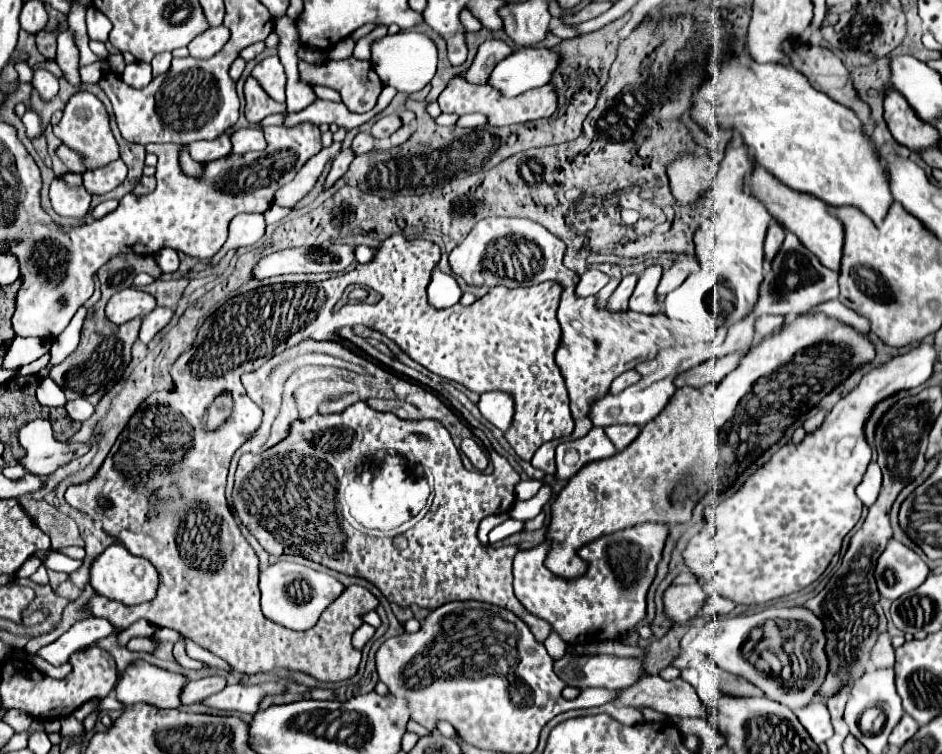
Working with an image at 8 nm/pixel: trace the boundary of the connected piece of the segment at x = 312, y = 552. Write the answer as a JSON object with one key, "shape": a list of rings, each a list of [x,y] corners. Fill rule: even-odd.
{"shape":[[[361,401],[339,415],[315,415],[297,421],[291,435],[277,445],[281,451],[271,447],[261,455],[249,453],[241,457],[231,491],[237,517],[269,555],[301,555],[333,571],[363,577],[381,589],[387,601],[395,601],[399,607],[415,603],[435,609],[443,603],[465,599],[501,605],[521,617],[535,639],[543,643],[551,633],[549,623],[529,615],[513,595],[512,565],[517,549],[481,547],[477,539],[477,527],[483,517],[507,513],[512,507],[519,475],[492,448],[480,429],[471,431],[490,452],[494,466],[491,475],[463,467],[451,435],[437,420],[399,419],[393,413],[373,411]],[[402,441],[409,441],[413,451],[419,449],[419,463],[429,467],[435,477],[431,509],[413,529],[403,533],[407,545],[397,543],[399,537],[371,537],[353,529],[343,519],[337,499],[339,477],[355,469],[373,451],[402,451]]]}

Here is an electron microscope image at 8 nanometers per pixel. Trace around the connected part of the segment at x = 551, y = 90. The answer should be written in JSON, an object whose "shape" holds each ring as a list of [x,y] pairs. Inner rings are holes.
{"shape":[[[461,75],[453,77],[447,87],[441,91],[439,95],[439,107],[443,113],[457,113],[457,115],[467,115],[467,113],[483,113],[489,117],[491,125],[497,127],[505,127],[505,125],[515,125],[515,123],[525,123],[525,121],[533,121],[535,117],[545,119],[551,117],[557,109],[557,89],[549,83],[531,91],[525,91],[517,97],[505,97],[501,95],[495,87],[489,87],[489,83],[481,83],[481,85],[473,85],[467,79],[463,79]]]}

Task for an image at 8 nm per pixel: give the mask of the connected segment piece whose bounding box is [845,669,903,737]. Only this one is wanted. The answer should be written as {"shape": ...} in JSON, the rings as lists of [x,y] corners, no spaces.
{"shape":[[[893,669],[867,671],[867,673],[863,673],[863,677],[855,679],[851,693],[849,693],[847,707],[845,707],[845,721],[847,721],[853,735],[855,735],[857,723],[859,723],[859,717],[867,707],[881,707],[883,709],[883,713],[887,715],[887,721],[883,727],[883,737],[889,737],[891,729],[903,717],[901,697],[895,691]]]}

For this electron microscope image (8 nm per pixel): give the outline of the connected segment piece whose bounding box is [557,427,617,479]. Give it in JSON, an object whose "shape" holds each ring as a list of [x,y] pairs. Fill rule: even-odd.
{"shape":[[[593,427],[585,437],[577,441],[563,441],[557,447],[557,477],[569,479],[587,463],[607,459],[615,453],[617,449],[605,431],[601,427]]]}

